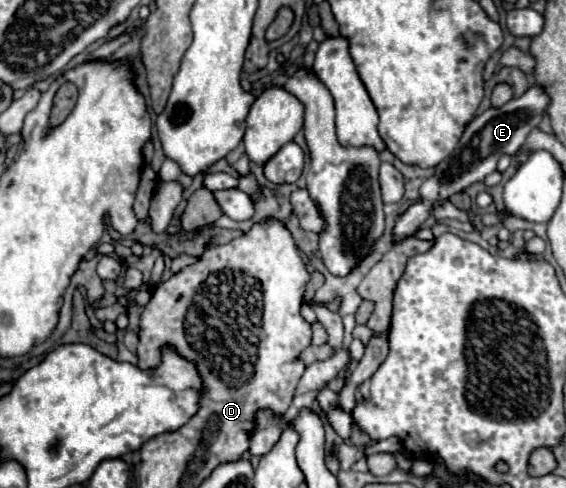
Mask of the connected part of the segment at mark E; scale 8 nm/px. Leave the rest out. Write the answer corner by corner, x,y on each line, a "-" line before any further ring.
539,84
529,86
519,98
511,98
505,106
501,108
487,108
483,114
473,118
469,126
465,128
457,148
435,166
435,174
427,178
421,186
421,196
417,202
413,202
395,222
393,226
393,242
401,242
409,236
415,236
421,224
431,216
435,206
441,206
443,202
449,200
449,196
463,192
465,188
483,182
487,174
497,170
499,156
513,156
519,152
519,148
525,144
525,136
533,132
533,128
539,128
543,116
547,114
549,108
549,94
545,88

